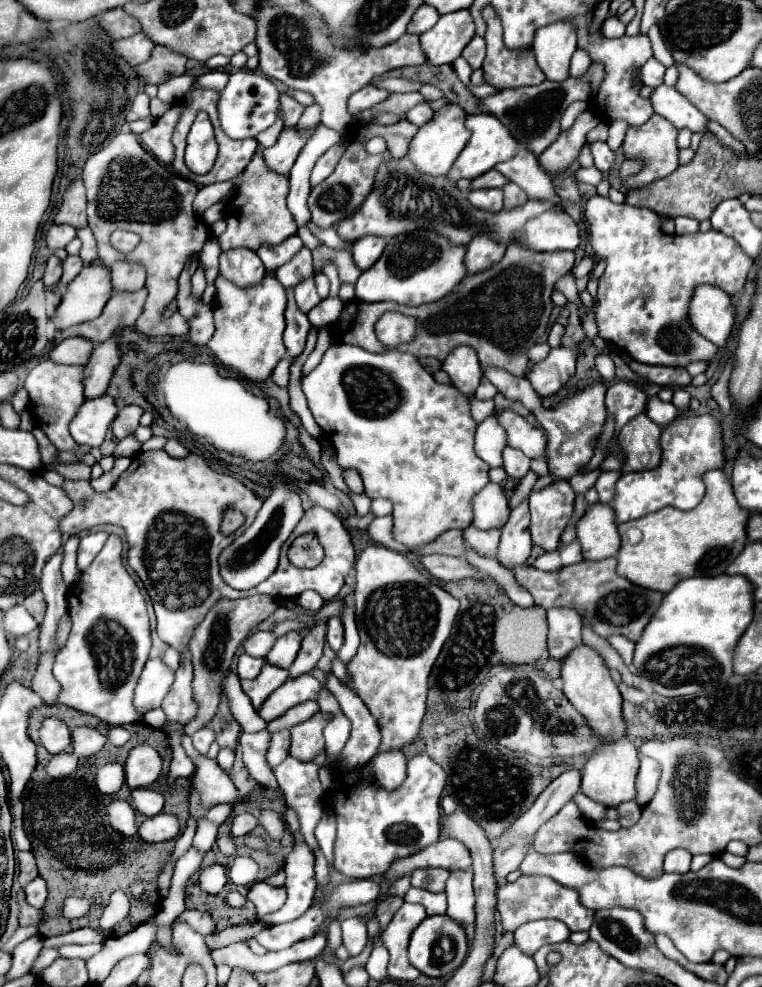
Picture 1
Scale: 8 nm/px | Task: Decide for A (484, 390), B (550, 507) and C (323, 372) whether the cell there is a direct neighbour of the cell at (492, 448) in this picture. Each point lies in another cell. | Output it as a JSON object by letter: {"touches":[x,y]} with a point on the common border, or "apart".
{"A":"apart","B":"apart","C":{"touches":[475,450]}}

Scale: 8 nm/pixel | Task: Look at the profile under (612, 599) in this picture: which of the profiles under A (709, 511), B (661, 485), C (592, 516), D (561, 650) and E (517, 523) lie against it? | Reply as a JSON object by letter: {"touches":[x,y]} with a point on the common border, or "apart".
{"A":{"touches":[631,582]},"B":"apart","C":{"touches":[598,559]},"D":{"touches":[571,609]},"E":{"touches":[518,564]}}

